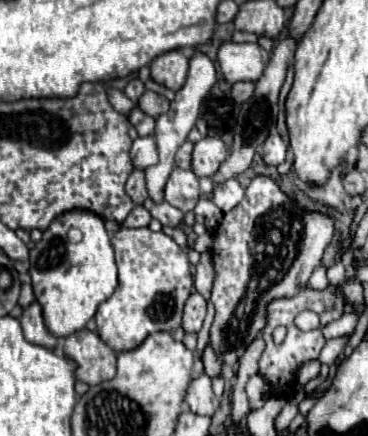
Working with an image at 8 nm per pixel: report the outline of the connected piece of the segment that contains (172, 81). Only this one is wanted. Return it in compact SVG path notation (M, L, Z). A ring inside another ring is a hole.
M182 50L164 52L164 54L160 54L158 58L152 60L150 70L152 70L152 78L158 84L164 84L166 88L176 92L186 82L188 56Z

